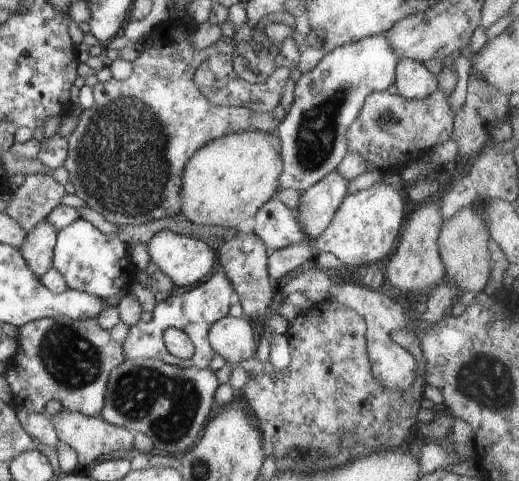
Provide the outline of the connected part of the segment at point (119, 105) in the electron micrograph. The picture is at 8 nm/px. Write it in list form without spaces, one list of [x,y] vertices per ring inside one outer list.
[[[169,19],[161,22],[155,29],[157,44],[136,57],[132,65],[132,75],[126,81],[112,78],[106,83],[94,85],[92,89],[95,103],[90,109],[83,109],[78,125],[68,137],[69,155],[63,167],[70,174],[70,182],[76,188],[75,194],[86,201],[88,207],[100,213],[103,219],[116,226],[140,226],[177,216],[180,211],[180,183],[184,165],[200,147],[222,135],[244,131],[274,133],[283,123],[294,101],[295,83],[289,79],[274,111],[259,113],[246,107],[210,103],[210,99],[196,87],[196,71],[206,59],[218,53],[234,53],[236,42],[233,38],[222,36],[215,45],[197,51],[191,45],[194,28],[194,24],[183,27]]]

